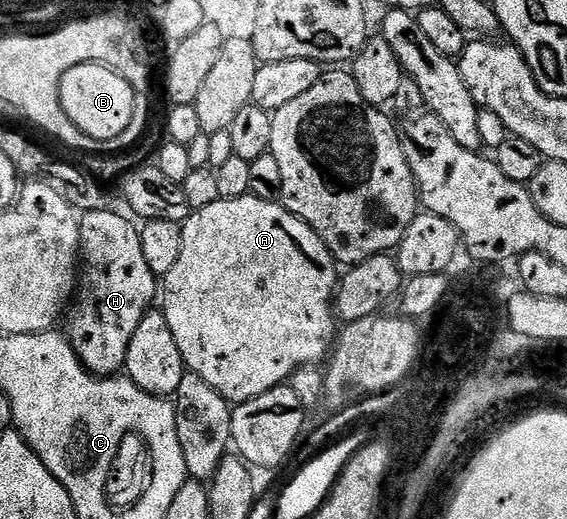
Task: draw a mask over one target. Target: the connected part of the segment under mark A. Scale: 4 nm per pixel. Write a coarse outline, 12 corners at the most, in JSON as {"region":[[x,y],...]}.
{"region":[[258,197],[185,218],[163,312],[230,403],[335,344],[339,265]]}

